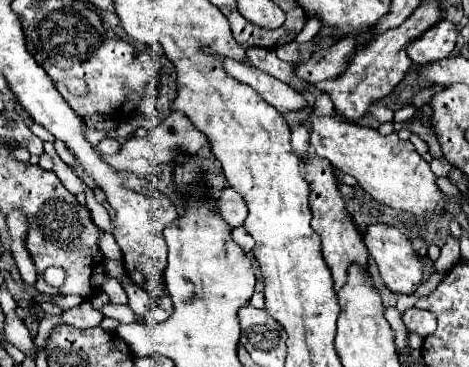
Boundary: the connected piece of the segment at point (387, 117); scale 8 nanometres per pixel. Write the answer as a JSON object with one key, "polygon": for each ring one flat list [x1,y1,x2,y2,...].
{"polygon":[[374,103,374,105,370,105,370,109,368,109,368,113,372,113,380,123,386,123,386,121,392,121,392,117,394,117,394,111,390,109,390,107,386,107,386,105,380,105,380,103]]}

